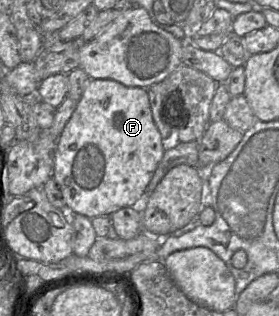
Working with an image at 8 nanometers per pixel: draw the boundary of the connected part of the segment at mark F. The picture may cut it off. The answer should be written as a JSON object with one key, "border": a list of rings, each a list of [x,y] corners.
{"border":[[[91,79],[58,138],[53,178],[61,187],[69,210],[90,219],[111,215],[123,207],[132,207],[140,199],[164,153],[163,138],[153,120],[147,89],[127,87],[115,80]]]}

